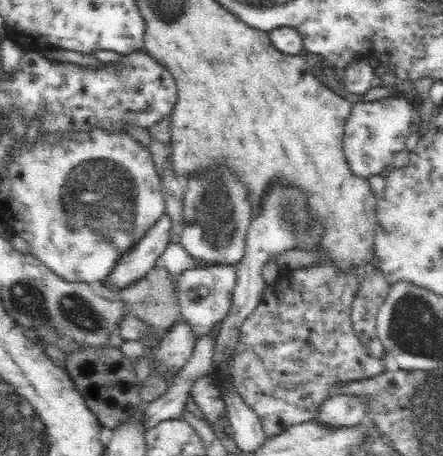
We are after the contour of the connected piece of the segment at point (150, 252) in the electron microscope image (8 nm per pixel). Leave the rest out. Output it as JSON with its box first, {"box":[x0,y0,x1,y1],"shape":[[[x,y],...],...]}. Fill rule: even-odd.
{"box":[112,212,172,287],"shape":[[[164,212],[158,220],[142,234],[142,238],[118,261],[112,274],[117,287],[126,287],[142,279],[150,270],[160,264],[164,250],[172,236],[172,217]]]}

